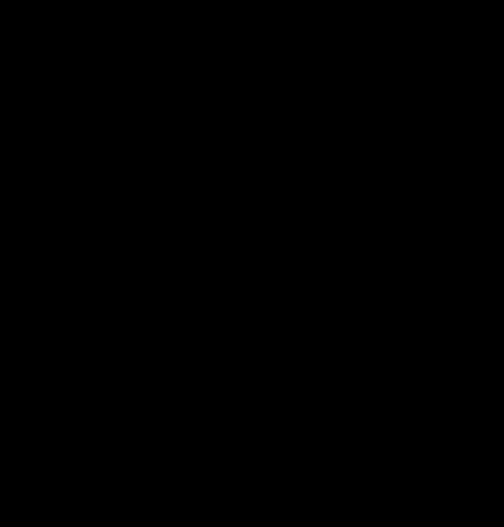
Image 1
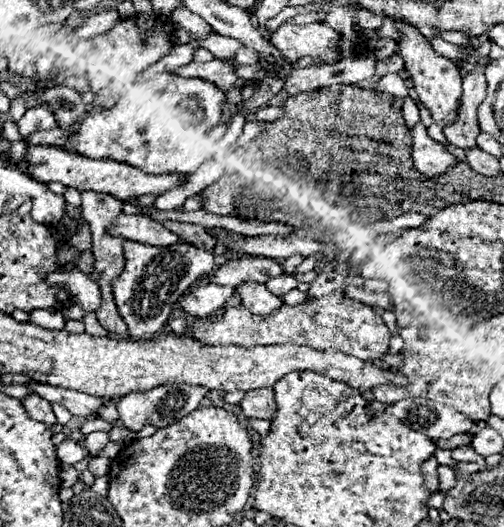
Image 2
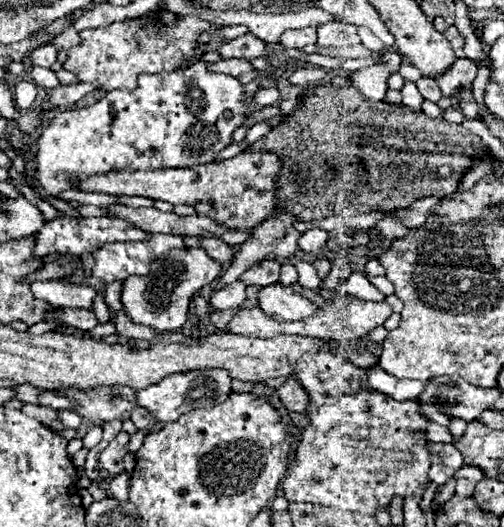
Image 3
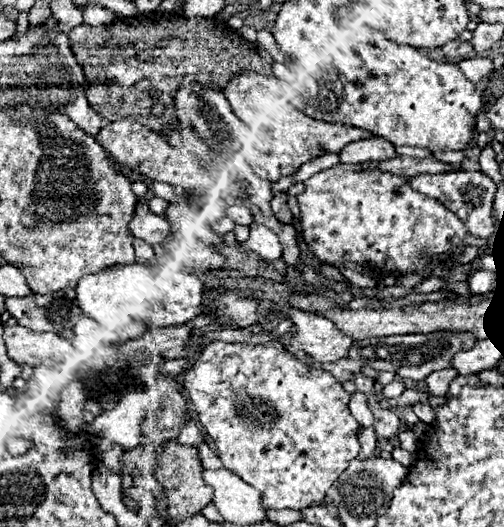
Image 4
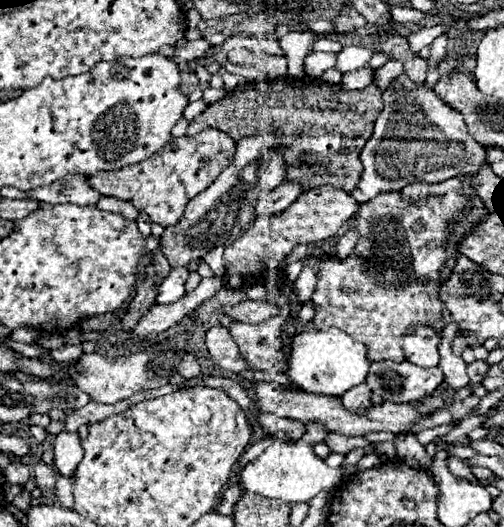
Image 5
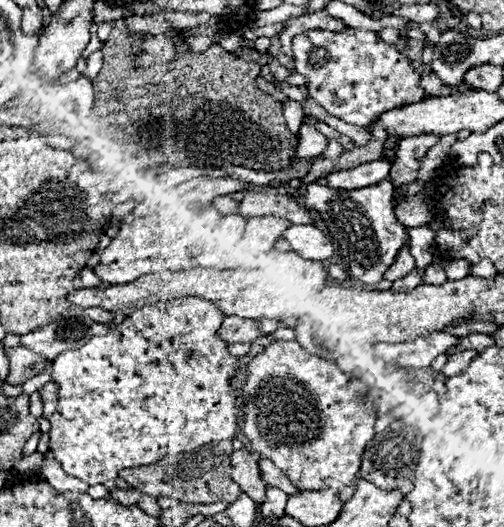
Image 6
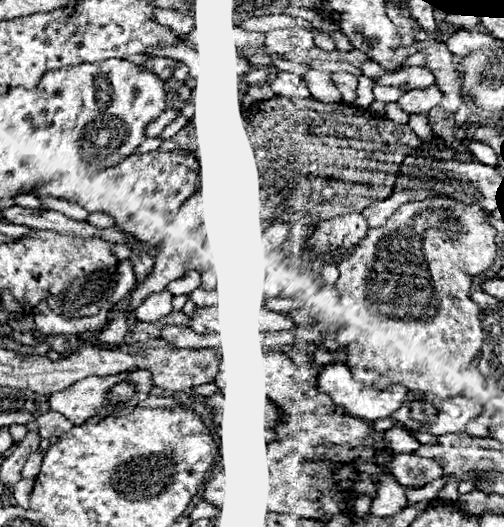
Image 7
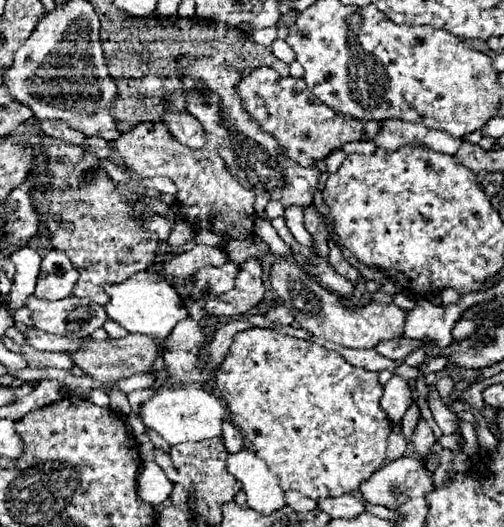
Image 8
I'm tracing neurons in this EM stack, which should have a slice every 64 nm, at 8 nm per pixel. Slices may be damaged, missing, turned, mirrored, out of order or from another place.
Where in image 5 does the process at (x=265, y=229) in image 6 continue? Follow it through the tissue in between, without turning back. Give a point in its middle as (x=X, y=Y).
(x=254, y=313)

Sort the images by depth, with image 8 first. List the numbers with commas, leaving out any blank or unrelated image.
8, 5, 4, 7, 3, 2, 6

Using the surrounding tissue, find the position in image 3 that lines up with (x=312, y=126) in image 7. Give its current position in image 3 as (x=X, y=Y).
(x=355, y=122)

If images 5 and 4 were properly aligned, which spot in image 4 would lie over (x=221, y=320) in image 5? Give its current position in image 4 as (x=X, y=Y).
(x=211, y=269)

